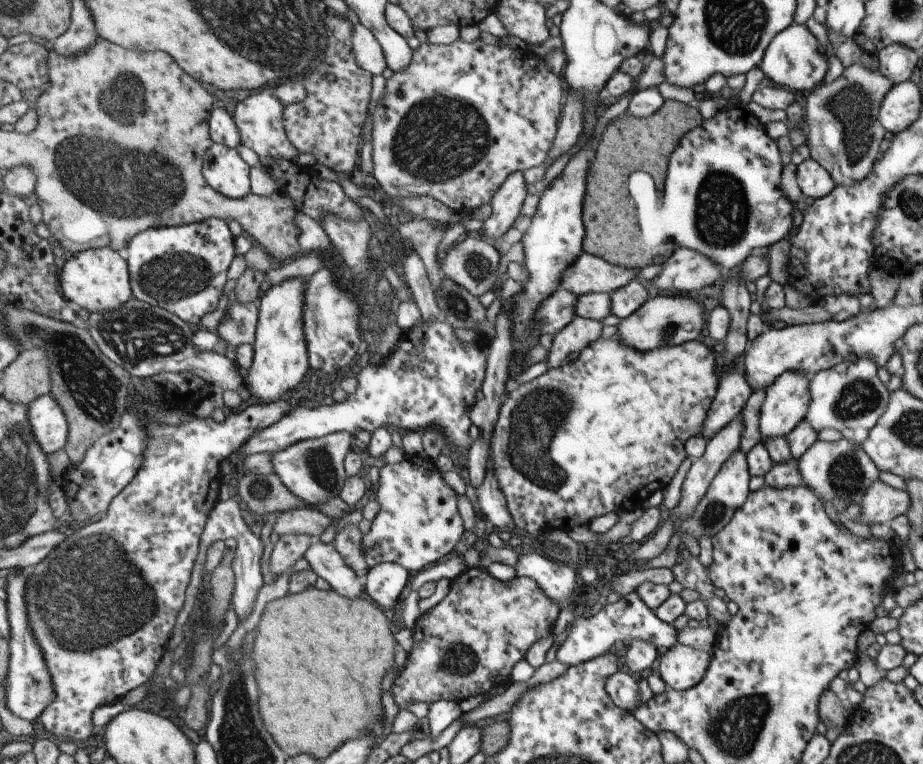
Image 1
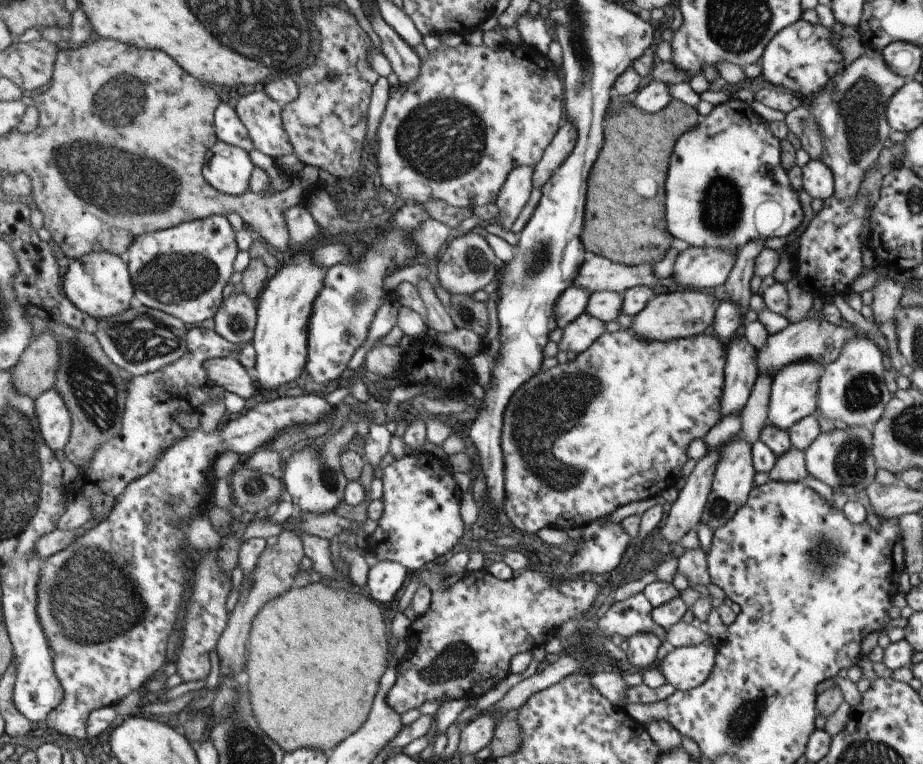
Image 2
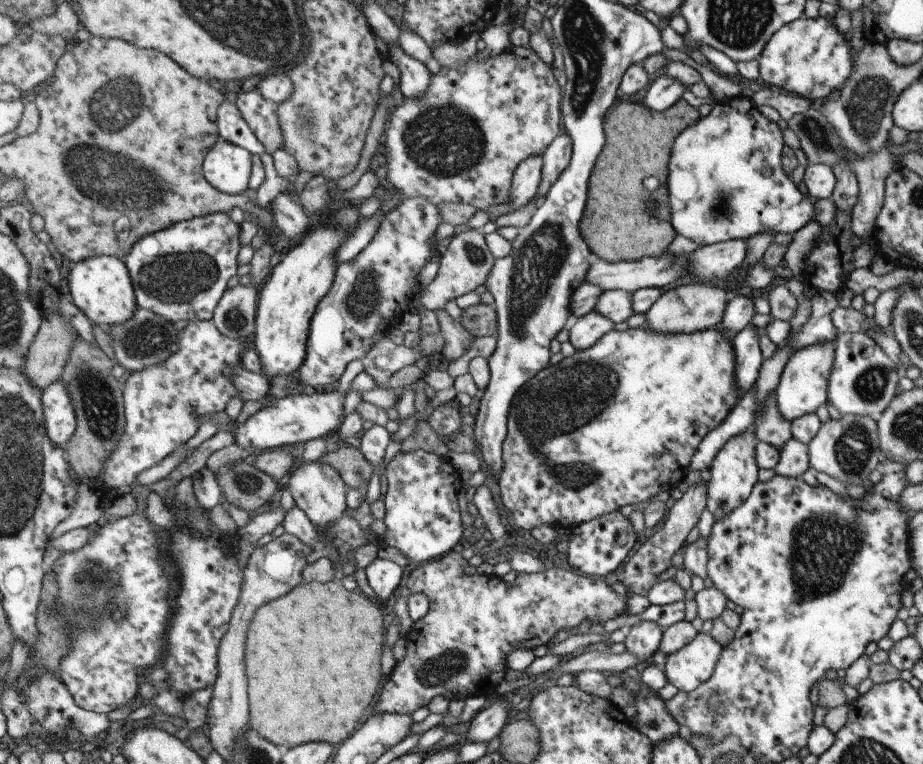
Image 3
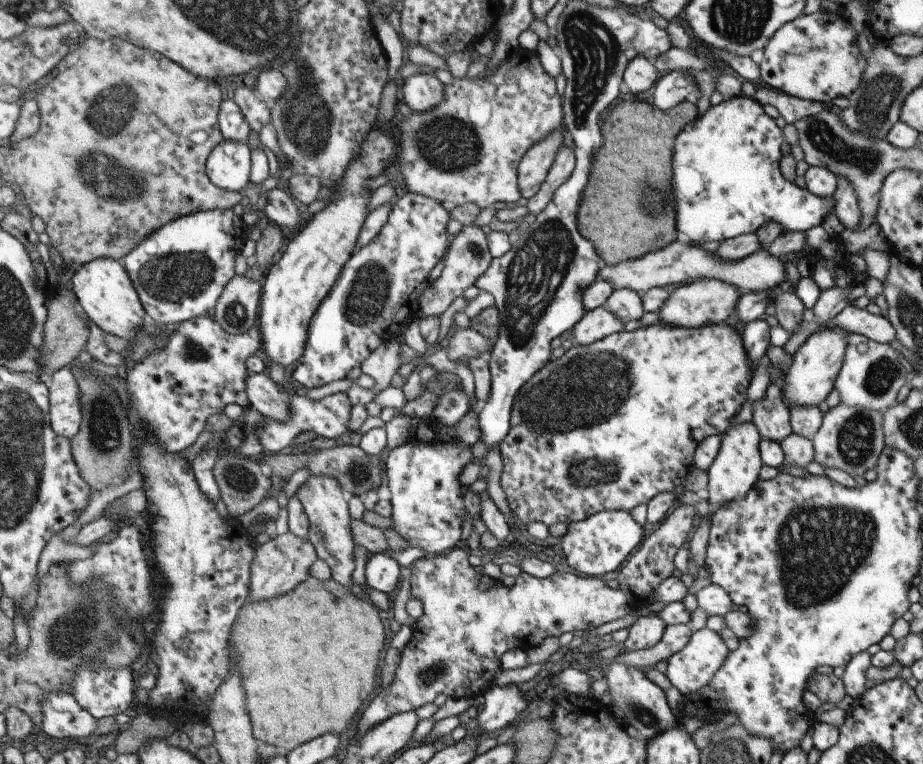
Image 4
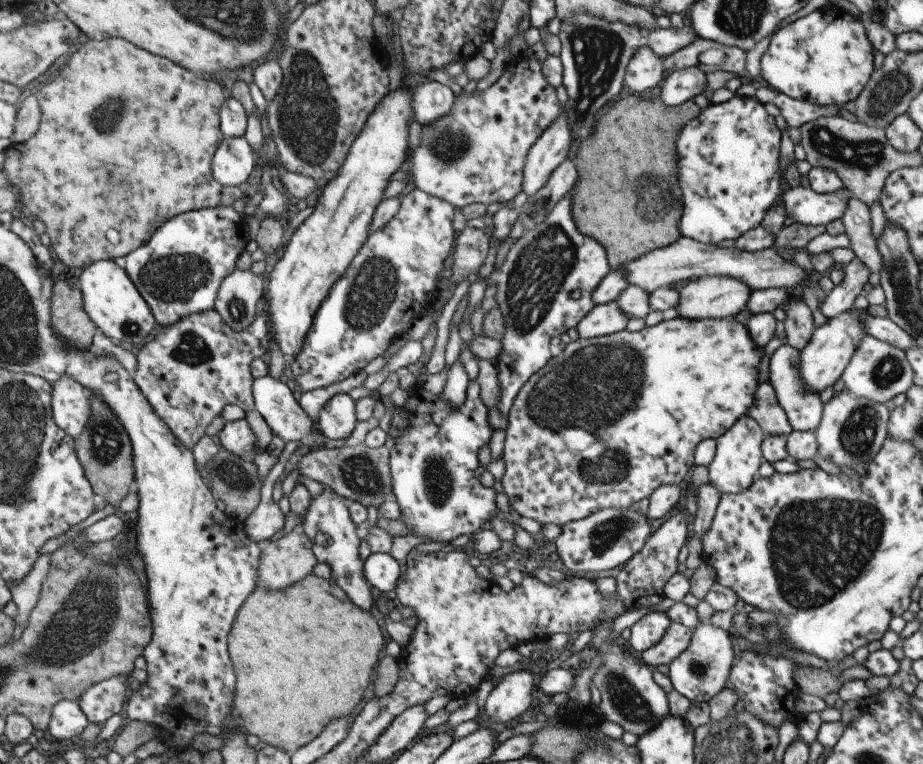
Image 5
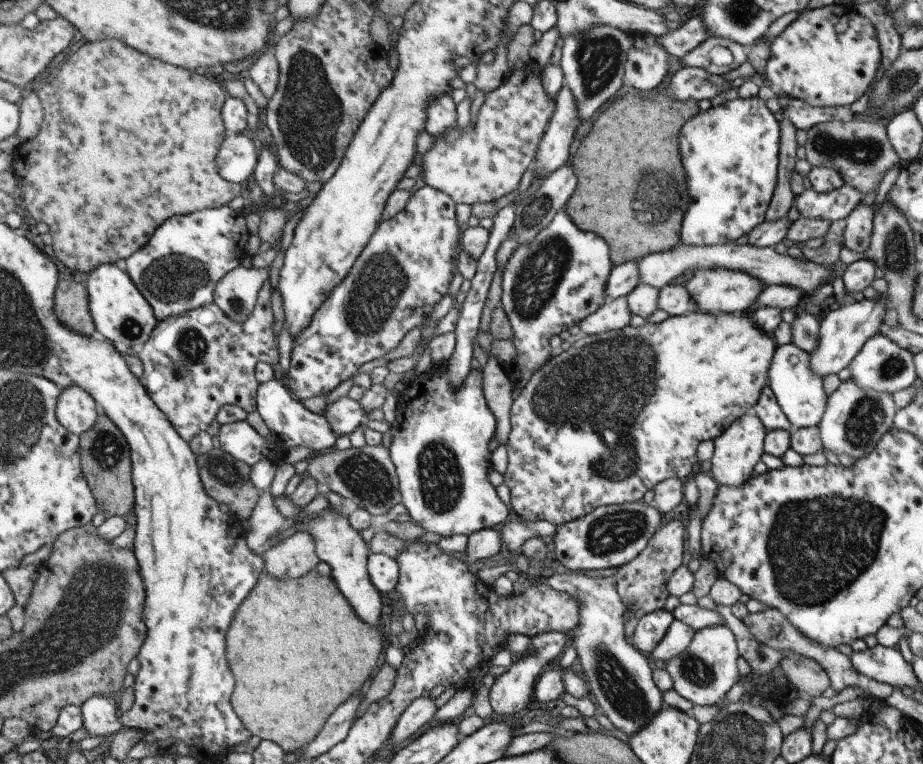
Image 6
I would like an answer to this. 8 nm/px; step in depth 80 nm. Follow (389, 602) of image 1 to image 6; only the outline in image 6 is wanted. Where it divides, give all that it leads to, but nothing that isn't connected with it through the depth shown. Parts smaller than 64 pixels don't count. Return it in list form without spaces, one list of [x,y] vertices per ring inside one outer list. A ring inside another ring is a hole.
[[[370,553],[366,560],[366,569],[370,581],[380,593],[387,594],[396,588],[398,564],[395,559],[383,553]]]

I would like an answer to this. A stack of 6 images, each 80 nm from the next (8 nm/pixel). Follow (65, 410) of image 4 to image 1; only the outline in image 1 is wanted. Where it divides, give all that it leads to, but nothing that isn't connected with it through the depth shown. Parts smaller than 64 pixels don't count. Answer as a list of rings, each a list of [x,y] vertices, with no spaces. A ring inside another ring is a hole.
[[[51,394],[41,395],[29,404],[28,421],[43,452],[50,454],[65,446],[69,436],[67,416]]]

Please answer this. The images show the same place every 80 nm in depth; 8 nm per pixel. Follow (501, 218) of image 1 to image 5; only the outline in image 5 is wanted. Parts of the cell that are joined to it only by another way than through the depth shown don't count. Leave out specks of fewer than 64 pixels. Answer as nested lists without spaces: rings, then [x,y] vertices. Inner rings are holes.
[[[563,85],[554,88],[561,112],[531,145],[524,160],[522,192],[525,197],[535,194],[545,184],[554,168],[566,159],[570,145],[570,128],[566,121],[567,95]]]

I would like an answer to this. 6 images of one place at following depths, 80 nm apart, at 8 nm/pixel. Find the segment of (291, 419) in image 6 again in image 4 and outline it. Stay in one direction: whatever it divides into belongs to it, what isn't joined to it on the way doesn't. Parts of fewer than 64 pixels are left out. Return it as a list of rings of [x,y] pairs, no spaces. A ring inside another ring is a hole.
[[[266,372],[248,374],[244,387],[250,406],[261,417],[278,423],[284,423],[289,418],[290,388],[273,383]]]

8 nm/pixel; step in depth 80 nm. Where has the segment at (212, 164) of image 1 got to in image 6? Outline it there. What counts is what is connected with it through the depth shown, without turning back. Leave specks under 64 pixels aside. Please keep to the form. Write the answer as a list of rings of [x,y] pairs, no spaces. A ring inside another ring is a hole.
[[[226,134],[215,157],[221,178],[244,184],[252,176],[258,159],[255,146],[245,134]]]

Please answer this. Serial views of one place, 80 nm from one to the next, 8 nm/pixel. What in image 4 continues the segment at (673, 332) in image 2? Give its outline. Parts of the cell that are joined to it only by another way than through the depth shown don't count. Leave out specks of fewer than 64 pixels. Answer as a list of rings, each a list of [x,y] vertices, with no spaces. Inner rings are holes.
[[[695,279],[669,289],[668,297],[663,301],[661,308],[657,310],[659,323],[665,323],[673,327],[702,327],[704,324],[723,323],[725,318],[733,312],[740,291],[732,284],[717,279]]]

